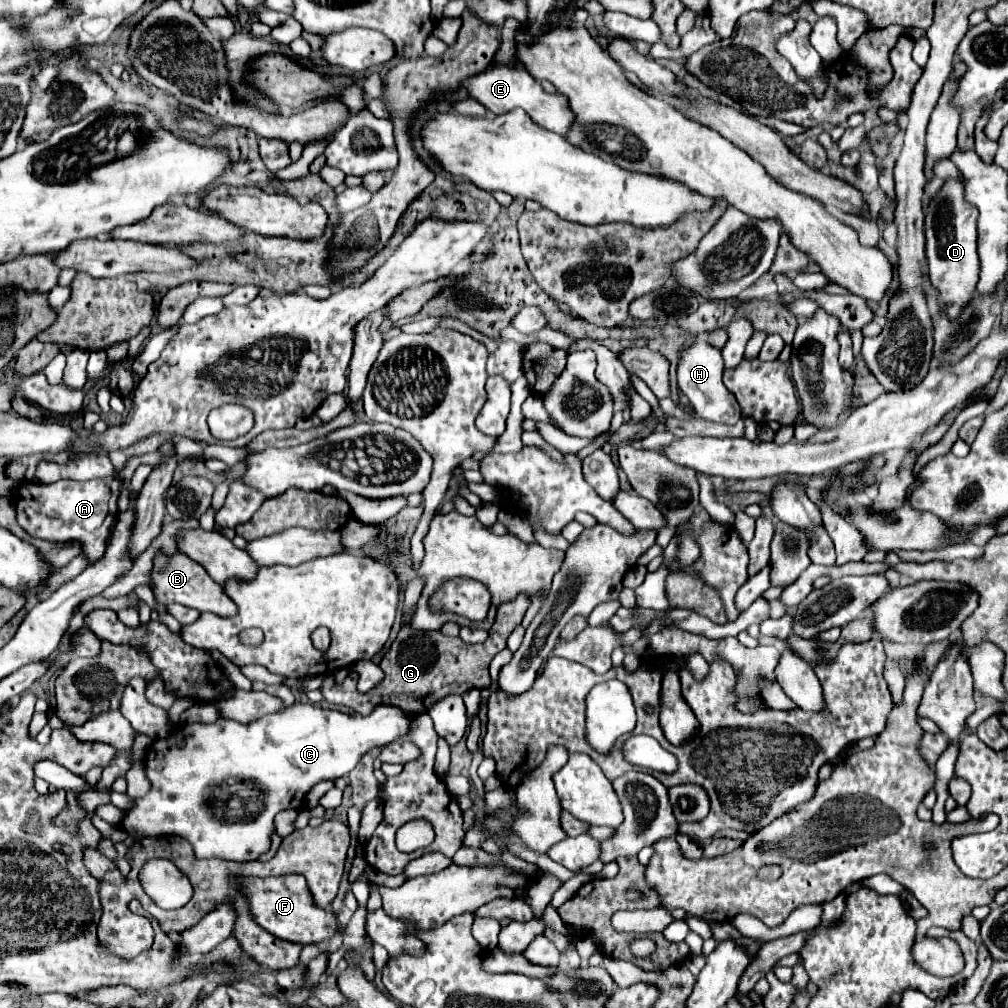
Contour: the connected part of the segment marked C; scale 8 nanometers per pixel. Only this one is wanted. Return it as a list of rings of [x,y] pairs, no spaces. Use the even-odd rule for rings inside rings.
[[[292,704],[290,708],[266,714],[248,724],[234,724],[234,720],[220,718],[214,724],[178,726],[170,738],[152,742],[144,758],[150,792],[136,798],[134,808],[126,810],[122,830],[134,840],[144,836],[176,834],[192,844],[196,858],[224,858],[236,862],[256,860],[270,848],[274,816],[280,810],[298,810],[306,792],[316,782],[346,776],[372,748],[382,748],[384,744],[408,736],[414,718],[416,714],[400,712],[400,708],[390,704],[376,706],[368,716],[344,714],[340,710],[328,710],[314,704]]]

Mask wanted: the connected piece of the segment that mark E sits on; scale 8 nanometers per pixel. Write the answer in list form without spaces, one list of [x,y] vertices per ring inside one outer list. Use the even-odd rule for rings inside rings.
[[[490,66],[488,70],[484,70],[482,74],[474,76],[474,78],[468,78],[464,82],[464,86],[468,88],[470,96],[474,100],[478,100],[480,104],[484,104],[490,112],[494,114],[506,114],[514,108],[522,108],[526,110],[532,120],[536,120],[542,128],[550,130],[550,132],[556,132],[560,136],[568,136],[570,132],[570,126],[574,122],[574,112],[570,110],[568,106],[568,98],[560,92],[554,92],[554,94],[548,94],[542,90],[540,82],[528,74],[526,68],[508,68],[508,66]]]

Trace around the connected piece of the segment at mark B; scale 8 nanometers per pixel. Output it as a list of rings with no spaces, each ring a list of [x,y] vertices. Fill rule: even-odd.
[[[176,552],[172,558],[166,558],[164,554],[158,554],[156,560],[154,560],[152,580],[154,580],[152,590],[154,590],[160,604],[168,606],[172,602],[178,602],[182,606],[196,608],[200,612],[212,612],[212,614],[218,614],[218,616],[234,616],[236,614],[236,604],[224,592],[224,586],[214,582],[208,576],[208,572],[204,570],[204,566],[198,564],[196,560],[184,556],[184,552]]]

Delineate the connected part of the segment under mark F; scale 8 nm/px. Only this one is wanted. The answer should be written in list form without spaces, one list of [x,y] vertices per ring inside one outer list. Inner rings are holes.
[[[292,874],[280,878],[244,878],[238,882],[250,900],[256,922],[274,936],[280,936],[282,940],[292,940],[296,944],[314,944],[338,934],[336,914],[314,904],[304,876]]]

